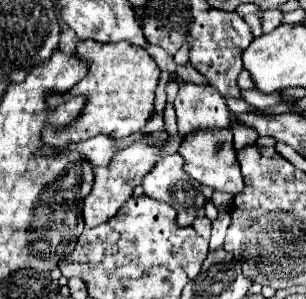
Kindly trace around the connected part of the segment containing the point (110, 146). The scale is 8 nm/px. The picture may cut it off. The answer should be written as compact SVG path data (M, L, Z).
M96 135L84 143L76 143L76 151L80 151L86 159L90 159L92 165L108 167L112 163L112 157L118 153L116 141L108 135Z

